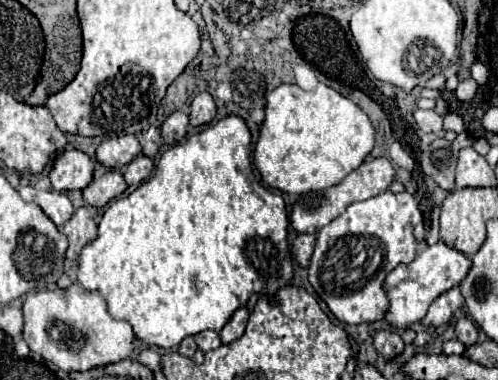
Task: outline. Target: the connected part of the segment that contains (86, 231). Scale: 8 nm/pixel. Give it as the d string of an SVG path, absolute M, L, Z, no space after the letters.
M79 207L75 211L75 215L65 225L61 225L61 233L69 241L65 257L67 259L77 259L79 253L81 253L81 249L91 239L95 239L95 235L97 235L97 223L95 223L95 219L93 219L93 215L91 215L91 211L87 207Z

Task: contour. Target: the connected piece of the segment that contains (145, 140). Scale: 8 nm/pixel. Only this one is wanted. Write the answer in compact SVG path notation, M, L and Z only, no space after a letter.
M151 127L145 133L139 132L136 134L141 145L143 145L143 155L147 157L155 157L155 153L159 151L159 147L163 145L161 141L161 133L157 127Z

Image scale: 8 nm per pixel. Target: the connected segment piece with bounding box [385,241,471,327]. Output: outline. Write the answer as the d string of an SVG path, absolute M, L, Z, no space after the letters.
M443 241L435 243L433 247L427 247L409 265L395 267L395 271L391 271L391 275L387 277L385 291L389 297L389 311L385 319L395 327L409 327L421 321L431 301L437 299L443 291L457 287L467 277L469 269L471 269L471 259L465 253L445 245Z

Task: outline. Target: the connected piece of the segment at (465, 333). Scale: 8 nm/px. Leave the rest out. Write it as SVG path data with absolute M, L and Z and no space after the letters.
M461 317L455 325L455 335L461 343L465 345L475 345L477 343L477 327L469 317Z

